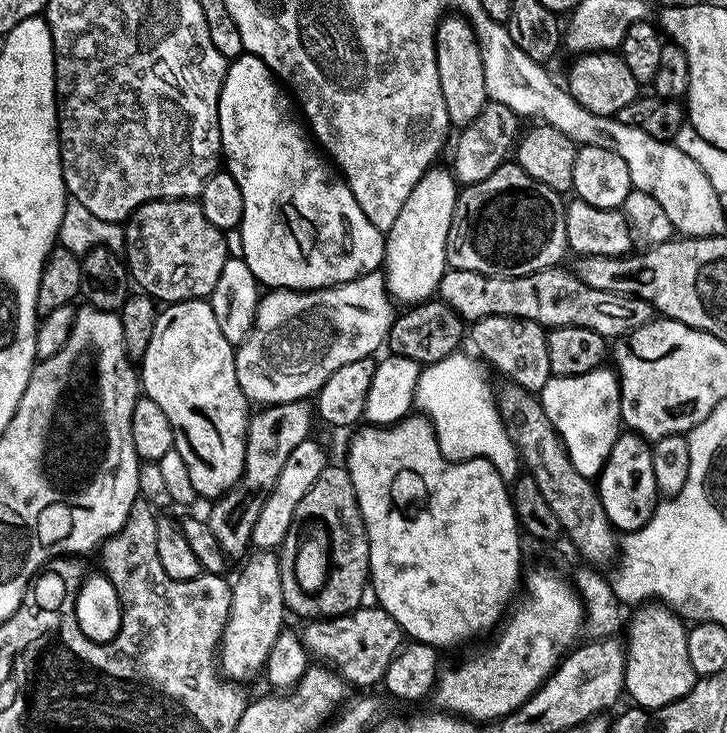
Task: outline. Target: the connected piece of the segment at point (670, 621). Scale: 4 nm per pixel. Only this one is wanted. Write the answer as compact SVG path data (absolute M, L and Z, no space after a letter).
M645 602L635 609L636 612L632 616L632 621L627 621L626 630L628 626L628 640L626 639L626 678L624 679L624 691L630 697L632 695L631 703L633 705L642 708L661 708L666 706L670 702L674 702L678 698L682 698L689 692L693 686L696 685L698 677L694 674L694 666L690 666L690 653L686 650L686 638L688 637L688 628L686 627L685 621L681 617L677 616L667 604L661 604L659 602Z

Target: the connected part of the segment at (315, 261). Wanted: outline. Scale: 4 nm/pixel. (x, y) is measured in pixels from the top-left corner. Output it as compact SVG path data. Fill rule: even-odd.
M241 54L229 63L228 72L224 76L222 90L220 91L218 118L220 119L220 146L223 159L226 161L226 171L238 182L238 186L242 190L242 198L244 199L244 213L239 226L242 236L242 250L244 251L243 259L246 262L246 266L250 266L250 270L255 274L257 281L264 286L269 284L267 287L272 290L335 288L337 284L345 284L354 278L365 276L367 272L375 272L383 265L386 236L385 233L381 232L370 222L370 218L366 218L366 214L362 214L362 206L358 206L358 198L354 198L347 180L343 179L339 171L317 151L313 141L306 135L305 129L303 127L300 129L298 125L291 124L288 121L292 116L292 108L288 105L287 95L289 96L289 93L281 87L277 77L266 66L266 62L262 62L262 58Z

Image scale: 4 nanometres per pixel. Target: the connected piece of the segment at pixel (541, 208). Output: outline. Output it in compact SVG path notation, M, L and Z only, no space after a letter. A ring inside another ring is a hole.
M505 162L488 178L459 189L456 209L452 215L446 258L448 268L474 270L491 276L525 276L543 268L554 268L569 251L566 238L566 200L550 186L536 181L516 162Z

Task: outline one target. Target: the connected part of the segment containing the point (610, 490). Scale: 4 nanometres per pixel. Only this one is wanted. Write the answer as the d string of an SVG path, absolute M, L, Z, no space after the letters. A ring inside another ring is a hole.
M621 431L598 477L598 489L606 518L617 533L636 532L656 513L658 491L654 476L653 445L637 432Z

